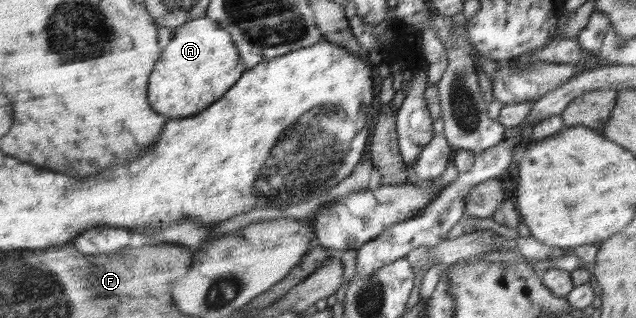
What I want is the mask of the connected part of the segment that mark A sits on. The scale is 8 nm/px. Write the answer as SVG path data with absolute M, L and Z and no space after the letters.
M206 16L172 30L174 38L162 52L148 84L150 106L170 118L184 118L202 112L226 94L246 71L231 34Z

